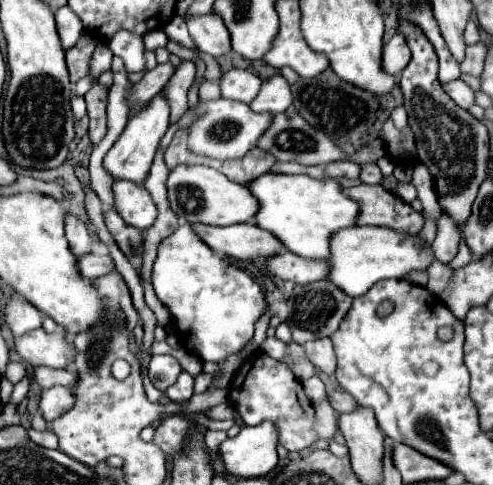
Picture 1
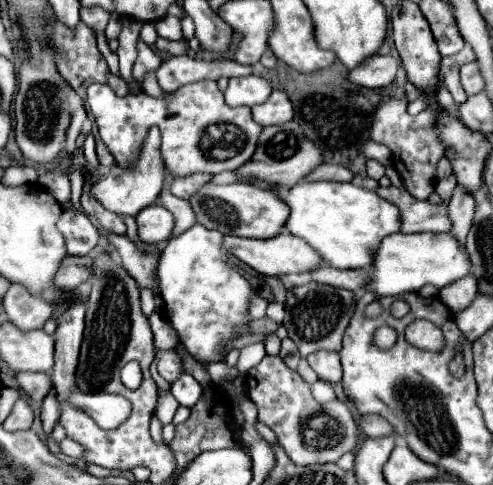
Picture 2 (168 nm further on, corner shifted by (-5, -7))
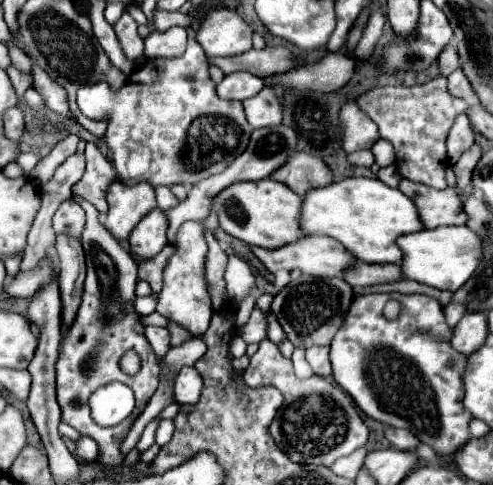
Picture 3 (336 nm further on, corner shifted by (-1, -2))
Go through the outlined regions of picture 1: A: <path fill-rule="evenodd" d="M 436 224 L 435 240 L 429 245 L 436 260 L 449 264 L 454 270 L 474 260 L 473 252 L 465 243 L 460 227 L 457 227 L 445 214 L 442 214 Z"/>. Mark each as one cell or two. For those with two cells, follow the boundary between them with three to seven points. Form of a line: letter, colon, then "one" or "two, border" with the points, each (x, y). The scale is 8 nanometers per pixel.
A: two, border (462, 236), (459, 239), (455, 257), (450, 264)

